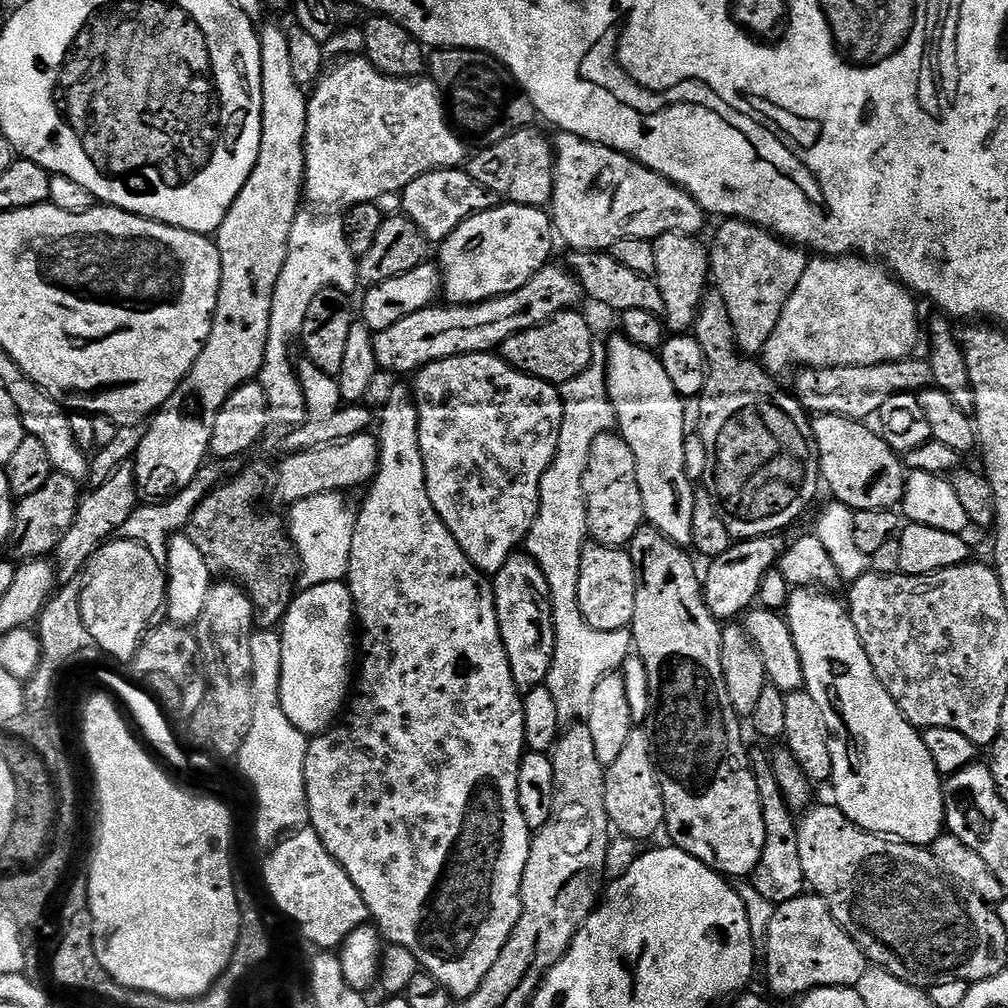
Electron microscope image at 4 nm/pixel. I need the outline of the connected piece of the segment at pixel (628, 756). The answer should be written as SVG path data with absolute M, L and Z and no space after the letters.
M633 727L630 738L626 738L626 746L614 758L614 762L607 765L604 774L604 805L608 815L609 825L616 828L624 836L629 836L632 840L648 840L656 831L664 828L664 803L662 802L662 790L656 777L656 768L652 764L652 747L648 741L649 733L644 732L643 727Z

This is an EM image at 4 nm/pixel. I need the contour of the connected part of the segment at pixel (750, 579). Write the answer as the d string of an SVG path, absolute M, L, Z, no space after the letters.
M773 535L737 541L728 548L726 554L715 557L709 563L711 565L702 578L702 587L706 606L716 615L717 620L731 621L747 613L757 603L761 582L767 577L767 570L771 567L773 569L779 559L780 552L774 541Z

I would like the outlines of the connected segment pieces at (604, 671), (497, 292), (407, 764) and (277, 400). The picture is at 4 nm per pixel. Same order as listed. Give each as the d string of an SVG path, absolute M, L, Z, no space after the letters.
M593 351L592 361L570 382L559 385L560 397L564 399L564 417L560 427L556 457L546 470L540 482L540 505L526 541L527 555L536 561L546 578L546 586L552 603L552 621L556 627L556 649L552 665L548 671L546 686L554 694L554 706L558 706L561 725L583 721L590 714L590 698L594 698L594 686L609 673L619 669L628 656L633 655L634 645L631 631L603 632L594 630L578 606L578 570L582 549L589 539L588 507L584 501L584 475L590 458L590 446L598 434L610 432L616 428L616 411L608 396L608 362L605 353Z
M504 202L495 208L479 212L476 216L471 216L469 220L462 222L462 226L458 226L458 230L454 230L439 245L440 260L438 259L438 271L442 281L443 299L449 304L480 304L483 300L493 300L496 296L505 296L522 286L526 286L526 282L530 282L530 278L534 278L534 274L538 274L538 270L549 263L551 256L548 255L552 252L552 240L554 241L554 225L551 215L544 208L531 208L530 206Z
M400 386L393 387L392 396L379 409L378 428L379 424L380 464L377 466L377 472L371 480L370 487L367 489L369 492L368 497L364 500L364 505L361 508L359 506L356 512L356 525L354 526L348 575L346 577L346 583L352 595L354 620L358 625L358 675L355 677L354 687L350 692L350 699L347 701L346 707L336 723L331 728L321 732L319 736L311 737L308 741L306 766L304 767L306 798L308 799L308 819L310 827L316 831L318 838L322 838L322 846L326 846L326 850L336 859L338 866L342 866L342 870L346 870L350 882L354 882L354 886L358 886L358 890L368 907L371 923L378 929L381 937L388 944L406 946L406 950L410 950L410 954L414 954L417 965L422 966L423 971L430 973L438 982L442 982L442 986L448 992L449 997L463 998L474 994L474 990L478 990L482 978L486 978L486 974L490 974L490 966L494 966L494 962L498 962L498 954L506 946L506 942L510 938L510 934L520 917L519 894L520 887L522 886L522 874L526 870L526 862L530 858L530 846L532 845L532 837L534 835L533 829L526 826L526 818L522 818L522 806L518 806L518 766L526 751L524 742L524 702L518 695L518 689L510 670L508 655L500 637L500 627L496 617L496 599L492 593L489 577L485 573L478 571L470 562L470 558L466 558L466 554L460 549L458 542L452 537L450 530L444 525L442 518L436 513L434 506L430 502L430 494L426 490L426 474L424 473L424 463L422 462L422 450L420 449L420 419L416 413L416 401L410 395L409 389L407 392L406 389L400 388Z
M307 210L301 211L297 215L296 222L292 227L290 232L290 238L288 239L288 253L286 254L286 262L282 266L282 274L278 274L278 282L276 283L276 289L274 290L274 298L272 299L272 313L270 314L270 330L268 331L268 341L266 342L266 354L264 355L264 361L260 367L260 375L258 377L258 382L262 386L262 390L266 394L268 399L268 406L270 409L270 416L273 421L276 420L280 424L288 424L284 426L297 426L304 423L309 419L308 407L306 406L306 398L302 394L302 386L300 385L300 373L298 371L297 361L294 359L292 361L292 343L295 345L297 343L300 331L302 330L302 322L304 321L303 315L301 315L306 310L310 310L310 302L314 300L315 295L318 294L318 290L326 290L327 288L337 288L343 292L349 294L355 293L355 288L358 288L358 281L356 279L356 266L358 263L358 257L352 253L350 246L346 246L346 234L344 233L344 221L343 219L337 218L335 220L335 215L324 214L328 216L311 216Z

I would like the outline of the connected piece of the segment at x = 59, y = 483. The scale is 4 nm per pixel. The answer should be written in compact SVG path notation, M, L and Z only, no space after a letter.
M53 471L52 476L46 478L46 486L15 501L10 541L10 556L13 561L43 560L55 553L62 538L66 538L70 526L74 526L74 518L78 514L78 506L82 499L80 488L81 485L74 478Z

